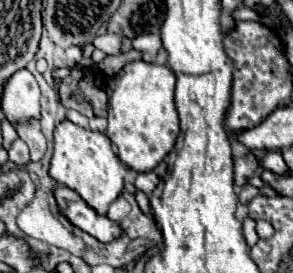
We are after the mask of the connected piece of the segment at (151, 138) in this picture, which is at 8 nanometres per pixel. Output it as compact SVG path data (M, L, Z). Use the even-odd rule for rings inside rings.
M133 61L115 77L115 89L109 99L107 135L117 147L123 165L137 173L153 171L175 145L179 135L179 117L175 115L175 75L167 65Z

